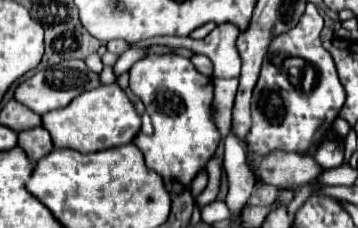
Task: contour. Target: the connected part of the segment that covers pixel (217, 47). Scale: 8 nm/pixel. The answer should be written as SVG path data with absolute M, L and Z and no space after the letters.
M230 24L216 26L206 38L193 39L190 36L158 36L146 41L130 44L118 39L107 43L107 50L116 55L121 55L129 48L142 48L152 44L162 44L172 47L190 48L196 54L204 54L214 64L216 78L236 78L240 74L240 56L236 50L238 28Z

